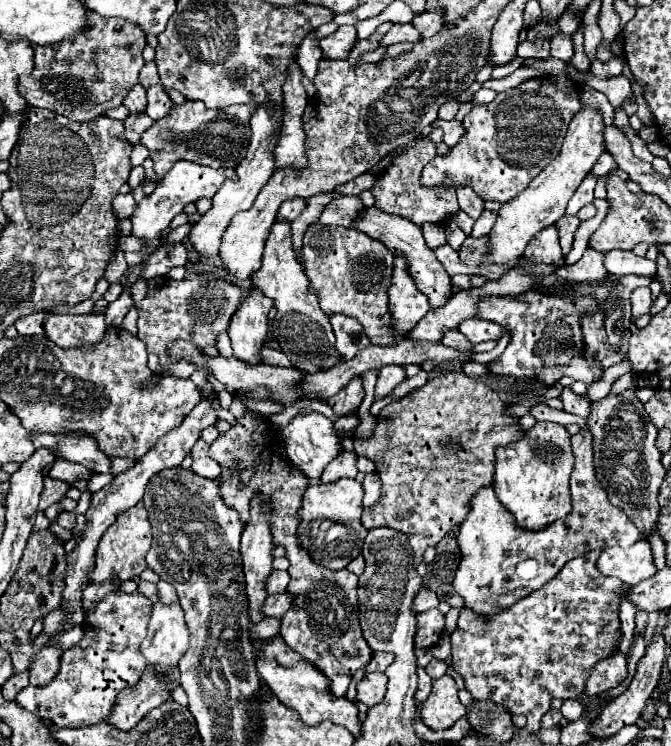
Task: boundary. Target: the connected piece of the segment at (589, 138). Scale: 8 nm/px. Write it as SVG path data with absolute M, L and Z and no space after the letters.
M583 106L573 116L559 156L527 186L527 190L523 190L519 196L515 196L513 200L501 206L497 214L497 222L489 234L489 250L485 252L485 260L497 262L497 264L521 260L529 240L539 230L555 224L565 214L569 198L579 188L579 184L583 182L587 172L593 168L597 158L605 152L603 130L605 130L603 114L593 106Z

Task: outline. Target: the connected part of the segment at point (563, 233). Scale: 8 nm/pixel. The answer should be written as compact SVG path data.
M563 216L559 222L557 222L557 228L559 228L559 242L561 242L561 250L563 254L567 256L571 246L573 246L573 236L579 228L579 218L577 216Z

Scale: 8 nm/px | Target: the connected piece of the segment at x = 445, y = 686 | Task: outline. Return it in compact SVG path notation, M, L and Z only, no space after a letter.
M449 674L433 680L429 698L421 704L421 720L433 730L451 728L459 718L467 714L467 708L459 702L459 688Z

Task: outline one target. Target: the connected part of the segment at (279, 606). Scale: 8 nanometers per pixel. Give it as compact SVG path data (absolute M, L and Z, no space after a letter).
M283 592L283 594L269 594L267 600L265 600L265 614L267 616L275 616L275 618L281 618L287 608L291 608L293 604L293 596L291 592Z

